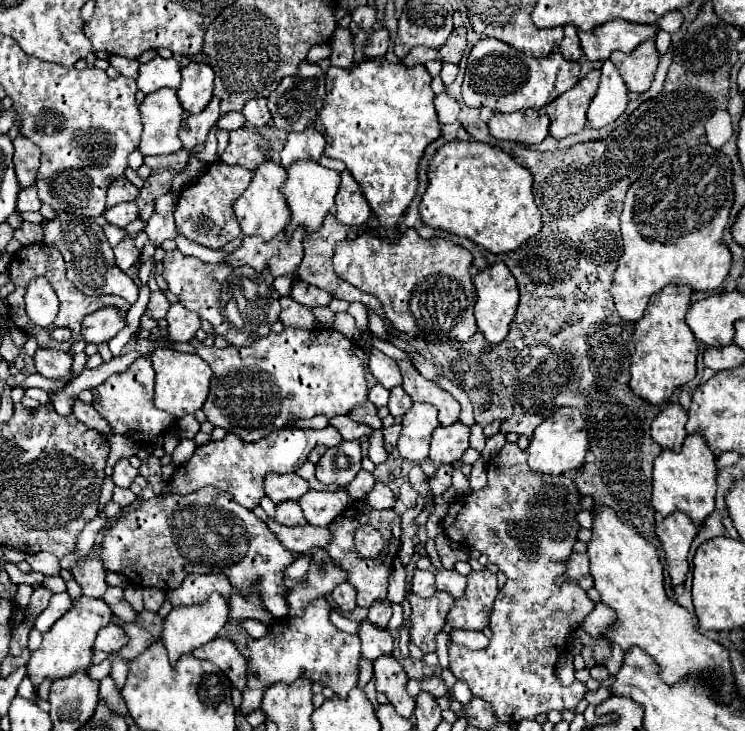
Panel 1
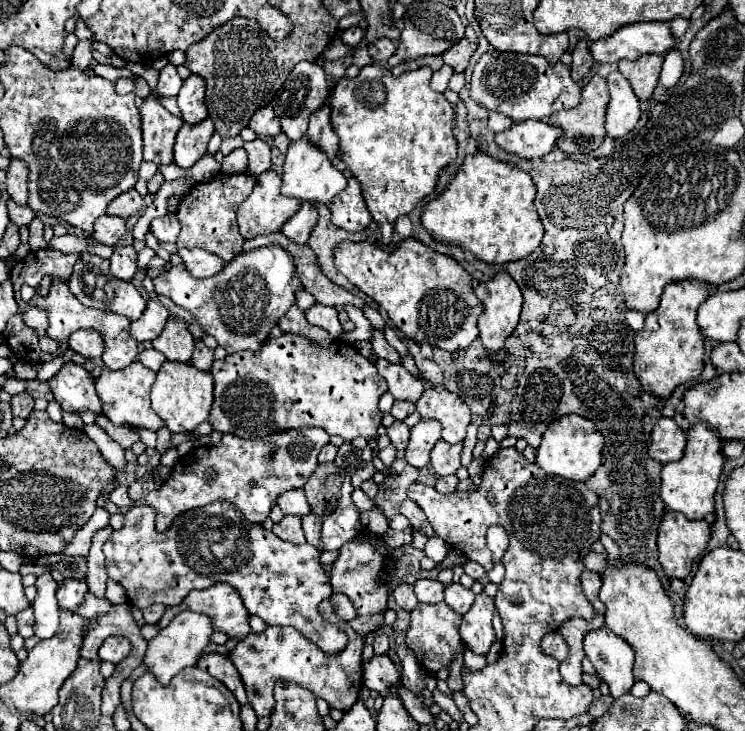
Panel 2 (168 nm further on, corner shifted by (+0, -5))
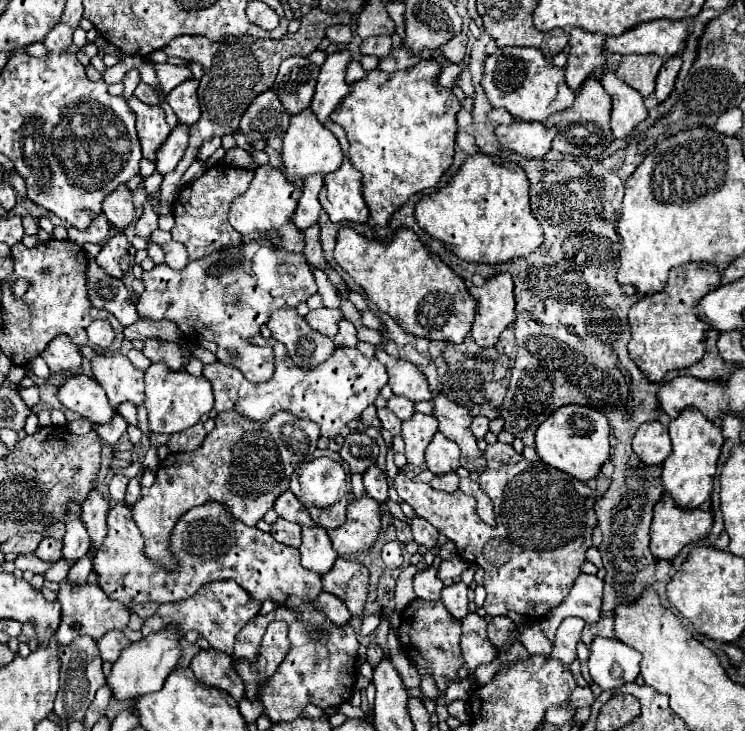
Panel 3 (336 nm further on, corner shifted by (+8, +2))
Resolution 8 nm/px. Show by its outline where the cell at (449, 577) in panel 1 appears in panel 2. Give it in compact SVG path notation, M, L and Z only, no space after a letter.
M452 583L446 587L446 603L460 615L466 615L474 603L474 593L472 589L462 587L460 583Z

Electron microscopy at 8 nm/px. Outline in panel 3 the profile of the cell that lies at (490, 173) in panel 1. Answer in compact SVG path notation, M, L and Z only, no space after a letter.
M476 152L464 160L456 176L442 190L422 198L416 204L416 222L424 228L432 238L440 240L448 250L452 250L460 260L466 262L486 262L486 264L502 264L518 256L528 256L542 242L542 228L538 220L530 212L530 196L528 196L528 178L526 172L512 162L504 162L500 158Z

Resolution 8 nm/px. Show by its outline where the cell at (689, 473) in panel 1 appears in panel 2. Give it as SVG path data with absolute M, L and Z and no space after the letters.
M696 423L686 431L684 457L662 467L662 489L660 495L670 511L678 511L688 519L704 519L714 511L714 493L720 481L724 465L722 439L708 427L708 423Z

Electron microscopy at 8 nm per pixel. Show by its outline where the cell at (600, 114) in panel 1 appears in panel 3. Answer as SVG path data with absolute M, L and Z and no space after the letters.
M604 72L600 82L612 98L612 134L614 138L624 138L648 116L644 98L634 88L624 84L614 72Z

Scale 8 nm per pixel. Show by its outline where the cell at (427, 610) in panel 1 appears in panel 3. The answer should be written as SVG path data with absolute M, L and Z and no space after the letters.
M414 600L404 612L402 612L402 624L398 628L398 640L410 662L418 668L420 674L430 674L438 686L440 692L446 690L446 684L450 680L456 680L456 670L464 664L462 652L460 652L460 632L462 622L456 620L440 600Z

